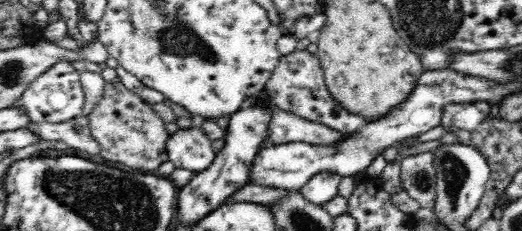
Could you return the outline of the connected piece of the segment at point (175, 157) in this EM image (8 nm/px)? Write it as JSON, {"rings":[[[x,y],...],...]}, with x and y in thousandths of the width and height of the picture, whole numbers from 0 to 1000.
{"rings":[[[377,532],[360,558],[341,554],[335,576],[326,580],[318,606],[318,649],[326,701],[337,723],[366,736],[372,753],[395,736],[416,662],[406,610]]]}

